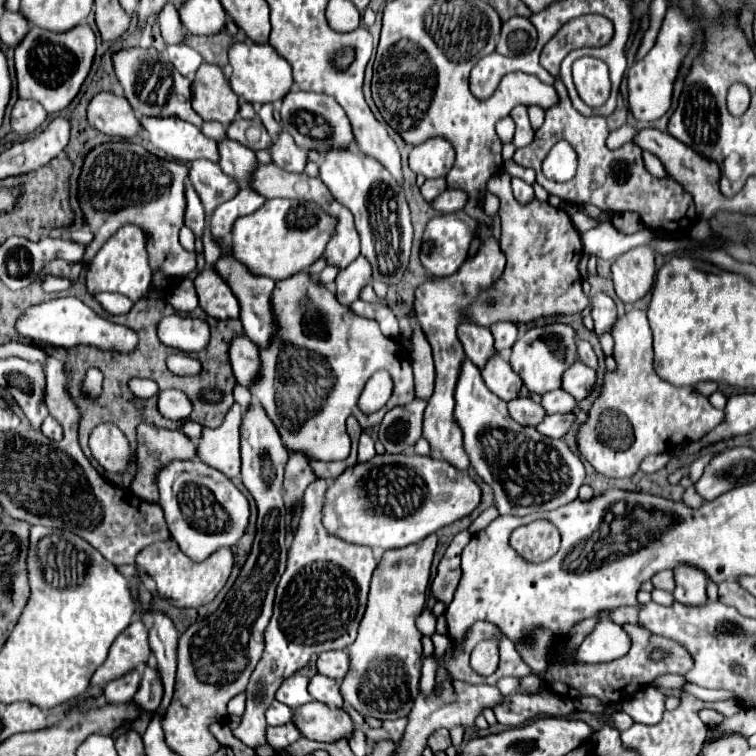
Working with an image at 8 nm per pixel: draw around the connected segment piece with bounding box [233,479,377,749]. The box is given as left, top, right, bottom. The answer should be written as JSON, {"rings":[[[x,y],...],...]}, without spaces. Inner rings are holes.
{"rings":[[[317,479],[305,491],[299,529],[289,551],[287,569],[277,587],[273,617],[265,629],[265,651],[247,685],[247,709],[241,725],[233,731],[237,739],[253,749],[267,743],[265,709],[273,703],[281,681],[323,651],[347,649],[357,637],[357,627],[367,607],[369,581],[377,561],[369,547],[339,541],[339,537],[333,537],[321,525],[321,505],[327,487],[325,479]]]}

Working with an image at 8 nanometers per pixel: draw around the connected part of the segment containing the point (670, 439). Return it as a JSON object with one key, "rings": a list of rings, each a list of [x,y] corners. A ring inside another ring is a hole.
{"rings":[[[633,309],[625,317],[617,319],[613,327],[615,339],[615,359],[619,371],[605,373],[605,383],[599,399],[593,403],[589,419],[579,429],[579,453],[595,467],[597,473],[605,477],[631,477],[637,473],[639,463],[653,453],[665,453],[675,449],[683,441],[699,441],[709,431],[713,431],[723,419],[725,413],[715,409],[709,399],[697,393],[693,387],[675,387],[663,381],[653,369],[653,337],[643,309]],[[619,417],[625,417],[627,423],[619,423]]]}

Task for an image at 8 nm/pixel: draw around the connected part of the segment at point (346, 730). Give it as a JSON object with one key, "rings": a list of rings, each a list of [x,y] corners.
{"rings":[[[313,701],[295,709],[293,723],[297,725],[303,737],[321,741],[321,743],[349,739],[355,729],[353,719],[343,709],[329,707],[319,701]]]}

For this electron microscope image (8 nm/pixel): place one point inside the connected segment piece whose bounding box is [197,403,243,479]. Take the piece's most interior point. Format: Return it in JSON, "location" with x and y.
{"location":[219,447]}

